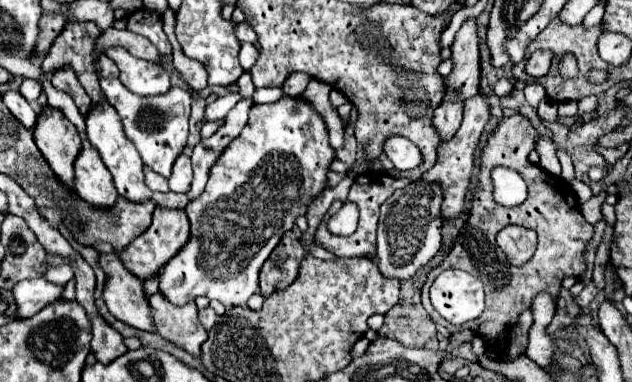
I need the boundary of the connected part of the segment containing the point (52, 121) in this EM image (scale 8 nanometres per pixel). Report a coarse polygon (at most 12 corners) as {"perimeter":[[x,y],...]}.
{"perimeter":[[44,106],[34,140],[56,176],[74,188],[82,138],[56,108]]}

